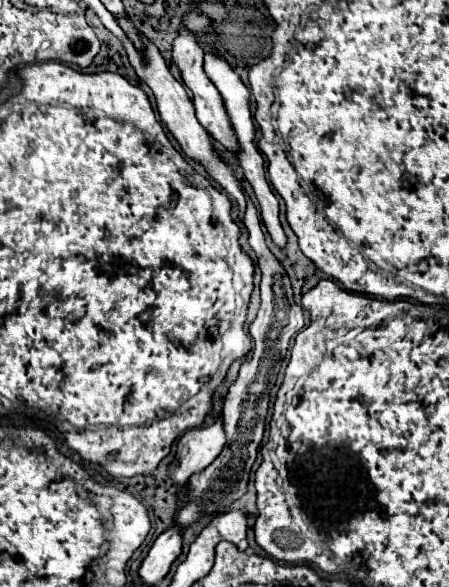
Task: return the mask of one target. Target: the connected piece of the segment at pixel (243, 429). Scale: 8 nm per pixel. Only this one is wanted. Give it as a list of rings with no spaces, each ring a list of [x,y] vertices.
[[[245,194],[247,198],[247,208],[245,208],[245,226],[249,230],[249,244],[255,252],[257,258],[257,266],[263,272],[263,280],[261,280],[261,310],[257,314],[257,318],[251,322],[249,326],[249,334],[253,338],[253,350],[251,350],[251,358],[247,362],[241,364],[237,382],[229,388],[227,400],[225,400],[225,410],[223,410],[223,430],[227,436],[227,442],[221,450],[221,454],[215,458],[215,462],[211,466],[207,466],[201,474],[195,474],[189,482],[189,492],[181,498],[183,506],[175,512],[175,522],[185,530],[191,524],[195,524],[201,518],[215,518],[219,512],[229,510],[233,502],[237,502],[239,498],[243,498],[247,494],[247,484],[249,484],[249,474],[251,474],[251,466],[257,460],[257,452],[261,450],[261,440],[263,440],[263,432],[265,432],[265,418],[267,418],[267,408],[269,408],[269,396],[271,396],[271,388],[277,382],[277,374],[281,370],[283,358],[287,354],[287,346],[291,336],[295,336],[297,332],[301,332],[305,328],[305,318],[303,318],[303,310],[295,304],[293,300],[293,290],[291,290],[291,282],[289,276],[281,264],[281,260],[275,258],[275,254],[267,248],[265,242],[265,234],[261,230],[261,222],[259,222],[259,214],[255,210],[253,200],[249,198],[249,194]]]

